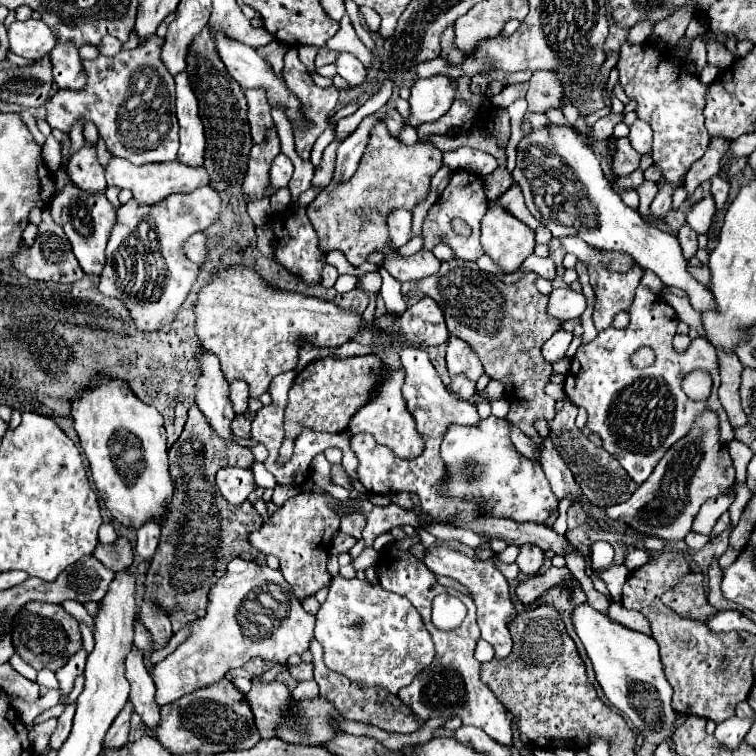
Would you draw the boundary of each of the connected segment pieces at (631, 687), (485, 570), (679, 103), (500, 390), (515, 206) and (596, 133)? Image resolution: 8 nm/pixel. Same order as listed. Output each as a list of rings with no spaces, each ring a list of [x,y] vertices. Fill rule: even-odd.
[[[588,603],[574,609],[572,623],[594,665],[596,681],[600,683],[610,705],[614,705],[632,721],[644,741],[652,745],[668,741],[672,747],[674,721],[678,719],[678,711],[674,711],[670,703],[672,687],[662,671],[658,643],[644,633],[632,631],[620,623],[612,623],[606,615],[594,611]]]
[[[440,545],[440,547],[428,547],[424,565],[436,575],[446,575],[446,577],[456,579],[458,583],[462,583],[470,591],[470,597],[472,597],[472,601],[478,609],[478,627],[480,627],[482,639],[486,639],[494,647],[494,657],[496,659],[504,659],[512,651],[512,639],[510,639],[510,633],[508,633],[506,625],[514,619],[516,609],[510,601],[508,581],[496,569],[494,559],[474,561],[474,559],[466,557],[464,553],[460,553],[460,551],[454,551],[454,549],[448,549],[448,547]]]
[[[628,41],[620,47],[620,61],[618,61],[618,83],[624,87],[626,95],[636,101],[638,119],[646,121],[654,131],[654,165],[660,167],[664,183],[658,187],[658,195],[652,201],[650,209],[656,217],[662,219],[672,209],[672,193],[682,179],[690,165],[698,161],[710,143],[704,127],[704,105],[706,105],[706,91],[708,85],[700,83],[696,75],[676,65],[666,49],[660,47],[646,47],[646,43],[630,45]]]
[[[490,381],[490,383],[486,385],[486,389],[484,389],[484,393],[482,393],[482,391],[476,391],[476,395],[482,397],[484,401],[502,399],[502,397],[504,397],[504,387],[502,387],[502,383],[498,383],[498,381]]]
[[[512,185],[498,201],[494,201],[502,207],[506,207],[514,217],[522,219],[530,229],[536,229],[540,223],[530,215],[530,211],[526,211],[526,205],[524,205],[524,199],[522,199],[522,191],[518,189],[518,185]]]
[[[618,113],[618,115],[606,115],[606,117],[598,119],[598,121],[594,123],[594,127],[592,127],[592,135],[590,135],[590,137],[584,137],[584,143],[586,143],[586,145],[592,145],[592,143],[590,143],[592,139],[594,139],[594,141],[598,141],[598,139],[608,139],[608,137],[612,135],[614,125],[620,123],[622,117],[624,117],[624,115]]]

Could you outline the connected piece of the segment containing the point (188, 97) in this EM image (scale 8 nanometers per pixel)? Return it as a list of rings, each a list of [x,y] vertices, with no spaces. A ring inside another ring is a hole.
[[[186,73],[176,75],[174,81],[176,81],[176,117],[180,125],[178,161],[190,167],[202,167],[206,151],[206,135],[198,113],[198,101]]]

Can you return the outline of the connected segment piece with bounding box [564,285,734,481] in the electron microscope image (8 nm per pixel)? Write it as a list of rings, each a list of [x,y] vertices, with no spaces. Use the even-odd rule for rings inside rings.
[[[640,285],[632,303],[628,327],[608,327],[600,331],[590,343],[582,343],[576,351],[576,357],[572,359],[570,373],[566,373],[566,397],[574,405],[588,411],[586,427],[602,437],[602,447],[620,461],[620,465],[634,481],[646,481],[650,477],[662,455],[672,447],[672,443],[686,435],[690,423],[704,409],[712,409],[718,413],[720,441],[728,445],[734,439],[734,429],[728,423],[726,411],[722,409],[716,393],[720,385],[716,349],[706,339],[694,339],[686,353],[676,353],[672,349],[676,325],[676,311],[668,307],[648,287]],[[642,345],[656,351],[654,365],[646,369],[630,367],[630,355],[636,351],[636,347]],[[696,367],[710,371],[714,379],[712,393],[706,401],[692,401],[682,391],[682,377]]]

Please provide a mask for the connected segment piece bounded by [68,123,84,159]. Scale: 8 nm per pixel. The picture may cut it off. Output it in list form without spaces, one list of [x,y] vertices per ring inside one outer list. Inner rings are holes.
[[[76,123],[76,125],[72,127],[72,131],[70,131],[70,139],[72,139],[72,145],[70,145],[70,155],[68,155],[68,159],[70,159],[76,151],[80,151],[80,149],[82,149],[82,145],[84,145],[84,137],[82,137],[82,123]]]

